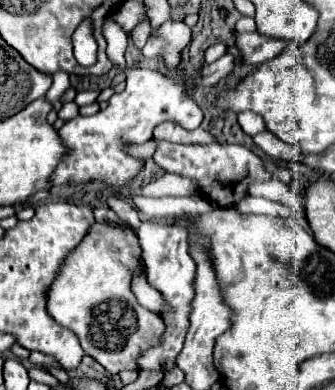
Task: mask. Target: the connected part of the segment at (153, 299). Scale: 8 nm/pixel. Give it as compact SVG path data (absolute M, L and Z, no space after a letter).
M142 272L142 274L138 274L138 276L134 276L132 292L134 292L136 300L138 300L144 308L148 308L148 310L154 310L154 312L162 314L162 310L164 310L164 300L162 300L160 292L148 284L148 278L146 278L146 274L144 274L144 272Z

